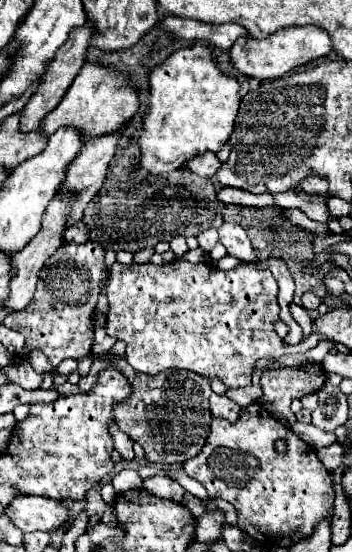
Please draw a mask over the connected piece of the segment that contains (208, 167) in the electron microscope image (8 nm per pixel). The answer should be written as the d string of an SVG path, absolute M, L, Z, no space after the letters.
M205 152L203 156L195 156L195 160L187 162L187 170L197 174L197 176L215 176L215 172L221 168L221 162L213 152Z

